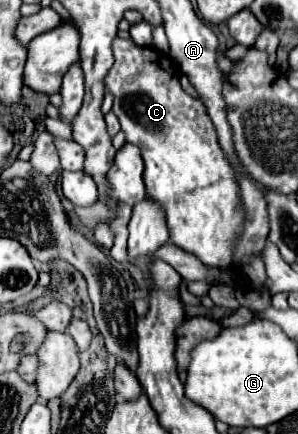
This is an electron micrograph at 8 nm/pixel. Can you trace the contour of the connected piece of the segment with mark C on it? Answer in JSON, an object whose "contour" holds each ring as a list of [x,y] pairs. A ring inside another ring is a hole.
{"contour":[[[116,37],[113,40],[112,50],[116,61],[110,73],[106,75],[106,91],[114,95],[112,111],[120,119],[122,131],[126,133],[126,141],[142,149],[146,193],[154,201],[160,201],[160,205],[166,209],[170,243],[178,245],[180,249],[186,249],[202,263],[206,263],[206,267],[216,267],[222,271],[228,271],[228,269],[238,271],[250,265],[252,259],[244,259],[240,265],[234,263],[234,243],[244,231],[242,195],[240,195],[236,175],[218,143],[216,129],[206,113],[204,103],[182,91],[178,81],[180,73],[176,71],[178,67],[174,63],[170,63],[168,67],[168,55],[156,51],[154,47],[140,47],[134,41],[128,41],[122,37]]]}

